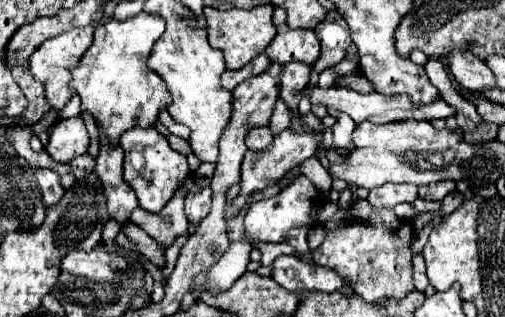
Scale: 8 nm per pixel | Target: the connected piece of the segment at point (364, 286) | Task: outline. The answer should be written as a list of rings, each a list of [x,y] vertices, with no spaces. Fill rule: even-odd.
[[[387,183],[379,189],[369,193],[369,203],[375,207],[375,213],[369,221],[355,221],[341,229],[327,231],[325,241],[313,251],[313,261],[317,265],[329,267],[339,271],[345,279],[351,281],[351,287],[357,295],[365,301],[379,301],[379,299],[403,299],[411,293],[413,287],[413,267],[411,267],[411,241],[413,241],[413,227],[407,221],[401,221],[393,215],[391,207],[397,203],[413,203],[417,199],[417,187],[411,185],[395,185]]]

